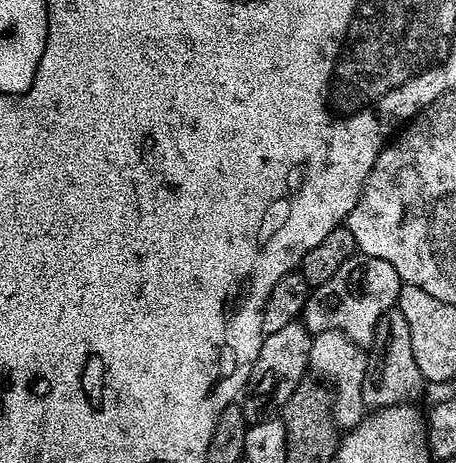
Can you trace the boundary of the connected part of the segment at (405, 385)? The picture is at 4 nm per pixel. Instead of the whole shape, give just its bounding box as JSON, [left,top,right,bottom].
[362,307,426,411]

